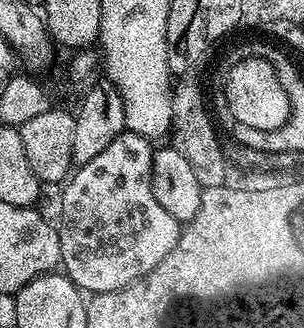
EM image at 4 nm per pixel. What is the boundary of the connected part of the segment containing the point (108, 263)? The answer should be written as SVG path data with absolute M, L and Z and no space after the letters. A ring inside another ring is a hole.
M126 130L95 159L79 166L64 185L62 209L58 214L60 265L71 282L87 294L122 290L152 270L179 241L181 222L156 202L151 189L153 144L147 137Z

